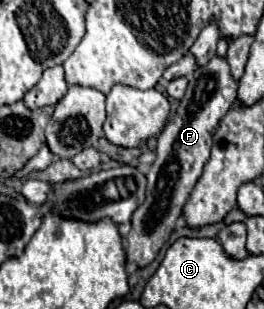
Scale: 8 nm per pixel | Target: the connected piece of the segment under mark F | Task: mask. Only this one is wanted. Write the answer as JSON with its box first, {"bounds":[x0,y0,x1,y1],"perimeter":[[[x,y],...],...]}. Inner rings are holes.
{"bounds":[125,56,239,268],"perimeter":[[[215,56],[205,66],[195,70],[175,118],[167,122],[157,138],[157,158],[147,174],[147,198],[133,212],[131,232],[125,238],[127,262],[135,262],[139,268],[145,268],[155,260],[161,246],[169,240],[169,234],[173,232],[183,206],[203,172],[203,166],[209,160],[213,132],[237,98],[237,88],[239,80],[231,76],[227,58]]]}

